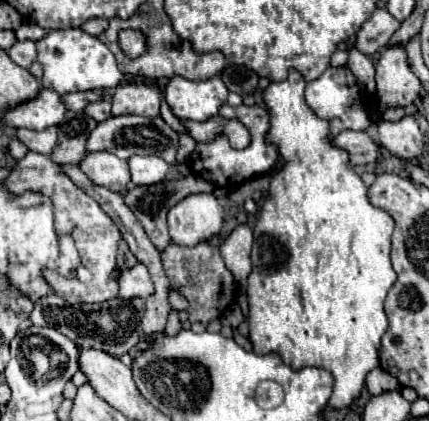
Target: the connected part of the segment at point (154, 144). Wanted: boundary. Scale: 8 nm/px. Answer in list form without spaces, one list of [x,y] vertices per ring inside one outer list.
[[[118,115],[106,119],[90,133],[86,151],[110,151],[120,159],[128,159],[132,155],[158,155],[168,163],[176,163],[176,153],[180,147],[178,139],[178,133],[172,127],[168,127],[160,115],[150,119],[140,115]]]

